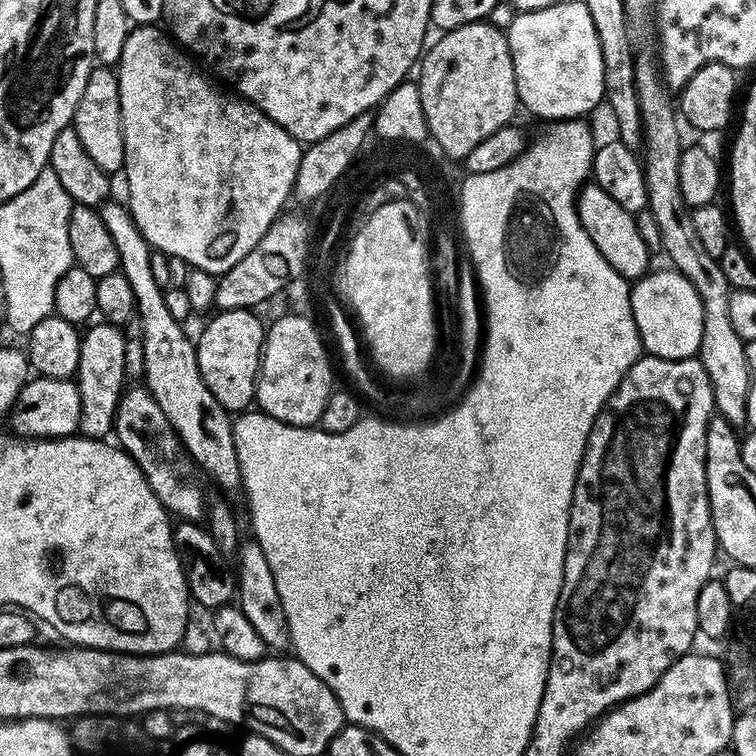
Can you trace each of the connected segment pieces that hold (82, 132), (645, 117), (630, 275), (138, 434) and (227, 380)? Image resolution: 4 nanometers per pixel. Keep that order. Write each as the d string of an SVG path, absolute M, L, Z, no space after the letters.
M108 66L93 67L90 78L86 78L86 90L82 90L82 98L78 98L76 113L71 122L78 134L78 142L82 142L84 152L94 158L96 165L103 172L119 173L124 166L124 131L122 130L122 106L120 105L120 81L117 73Z
M644 48L635 53L633 66L634 82L638 106L642 110L642 126L644 127L644 143L642 145L642 163L646 190L648 191L648 209L654 214L658 226L662 229L663 255L675 271L681 272L698 290L698 298L702 302L702 342L698 359L706 370L706 378L710 378L712 402L715 411L726 422L740 426L748 419L748 403L750 402L750 366L746 358L746 341L738 338L738 333L730 322L730 294L732 287L726 282L726 274L722 274L722 266L718 260L706 254L702 242L698 242L698 234L694 234L690 209L685 204L678 186L678 162L682 151L680 144L681 121L678 119L674 100L666 87L658 56L655 51Z
M595 182L585 183L580 189L576 197L576 209L582 222L582 230L590 234L590 242L598 246L598 254L602 254L602 258L606 258L606 262L610 262L610 266L614 266L620 276L629 282L635 282L648 275L648 263L654 260L654 256L646 250L642 234L638 234L633 213L622 210L622 206L618 206L618 202L614 202L614 198L610 198L610 194L606 194L606 190L602 190L602 186Z
M129 387L121 396L116 411L114 440L142 470L150 490L154 490L168 513L184 522L200 522L205 519L206 499L196 481L198 472L192 457L184 448L184 443L176 437L176 431L170 426L166 414L162 414L162 406L154 402L147 387Z
M243 308L229 312L217 311L216 317L201 330L196 340L198 354L198 370L202 374L202 382L210 386L210 394L218 398L218 402L230 414L239 414L253 407L256 398L256 380L260 377L260 357L264 355L265 321L256 317L255 311Z

